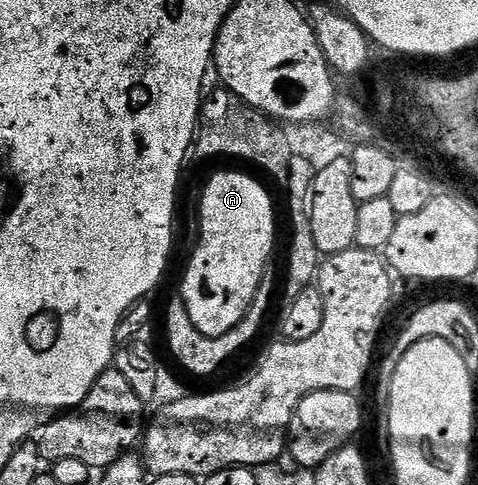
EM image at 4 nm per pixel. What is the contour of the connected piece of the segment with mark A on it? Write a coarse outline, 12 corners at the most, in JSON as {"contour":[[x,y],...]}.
{"contour":[[225,170],[201,194],[179,296],[223,336],[261,287],[273,198]]}

